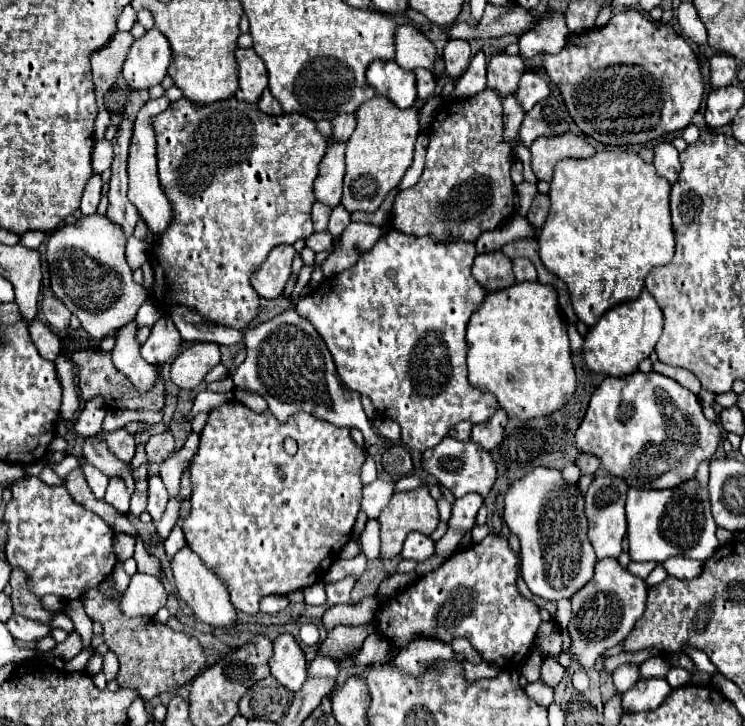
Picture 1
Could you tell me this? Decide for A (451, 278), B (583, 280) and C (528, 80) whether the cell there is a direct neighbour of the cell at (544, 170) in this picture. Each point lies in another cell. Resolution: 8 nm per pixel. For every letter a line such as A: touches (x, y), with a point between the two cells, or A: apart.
A: apart
B: touches (569, 157)
C: apart

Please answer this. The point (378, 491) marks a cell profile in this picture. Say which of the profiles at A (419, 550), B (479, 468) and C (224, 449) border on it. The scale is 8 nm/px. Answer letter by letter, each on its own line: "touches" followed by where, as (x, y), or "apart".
A: apart
B: apart
C: touches (360, 497)

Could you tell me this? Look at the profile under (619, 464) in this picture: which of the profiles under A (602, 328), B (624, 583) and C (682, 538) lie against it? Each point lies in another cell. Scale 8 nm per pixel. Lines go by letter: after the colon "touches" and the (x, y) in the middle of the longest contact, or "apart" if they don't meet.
A: touches (619, 377)
B: apart
C: touches (661, 489)

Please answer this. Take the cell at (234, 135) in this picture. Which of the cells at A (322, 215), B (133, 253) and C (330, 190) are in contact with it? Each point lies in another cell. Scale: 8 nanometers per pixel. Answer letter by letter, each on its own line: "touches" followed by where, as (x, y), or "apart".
A: touches (311, 218)
B: touches (149, 253)
C: touches (317, 175)

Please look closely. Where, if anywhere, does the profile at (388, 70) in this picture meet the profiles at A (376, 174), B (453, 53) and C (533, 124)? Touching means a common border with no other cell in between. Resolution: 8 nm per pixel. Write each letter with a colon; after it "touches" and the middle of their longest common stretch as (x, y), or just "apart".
A: touches (393, 103)
B: apart
C: apart

